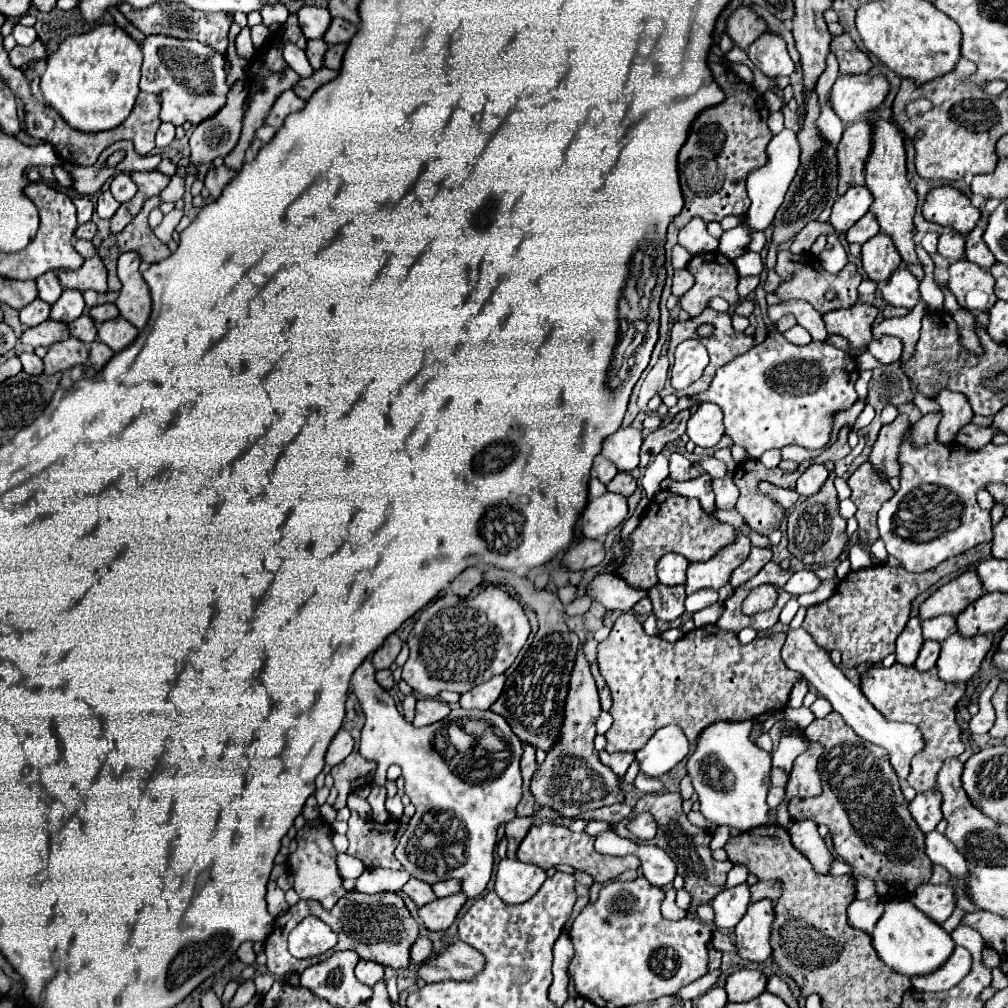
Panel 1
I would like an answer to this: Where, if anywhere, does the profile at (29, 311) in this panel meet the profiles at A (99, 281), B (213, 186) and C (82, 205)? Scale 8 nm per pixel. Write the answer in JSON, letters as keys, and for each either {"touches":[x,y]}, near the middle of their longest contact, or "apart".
{"A":"apart","B":"apart","C":"apart"}

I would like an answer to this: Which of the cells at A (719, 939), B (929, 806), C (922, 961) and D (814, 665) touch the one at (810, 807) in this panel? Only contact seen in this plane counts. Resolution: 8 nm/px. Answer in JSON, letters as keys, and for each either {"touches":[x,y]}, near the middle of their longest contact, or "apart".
{"A":"apart","B":{"touches":[914,819]},"C":{"touches":[896,898]},"D":{"touches":[870,742]}}

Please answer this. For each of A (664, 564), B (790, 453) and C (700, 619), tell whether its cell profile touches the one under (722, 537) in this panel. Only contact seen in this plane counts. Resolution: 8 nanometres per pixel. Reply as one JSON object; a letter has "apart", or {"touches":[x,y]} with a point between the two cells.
{"A":{"touches":[664,555]},"B":"apart","C":"apart"}

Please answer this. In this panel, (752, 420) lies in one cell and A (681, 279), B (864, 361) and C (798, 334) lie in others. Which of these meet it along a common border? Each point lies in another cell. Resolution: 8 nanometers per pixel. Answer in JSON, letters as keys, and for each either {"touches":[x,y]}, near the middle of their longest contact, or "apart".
{"A":"apart","B":{"touches":[855,363]},"C":{"touches":[793,343]}}

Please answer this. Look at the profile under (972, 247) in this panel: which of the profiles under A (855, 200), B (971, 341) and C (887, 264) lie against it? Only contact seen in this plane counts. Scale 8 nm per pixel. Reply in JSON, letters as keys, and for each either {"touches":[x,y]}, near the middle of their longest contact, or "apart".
{"A":"apart","B":"apart","C":"apart"}

